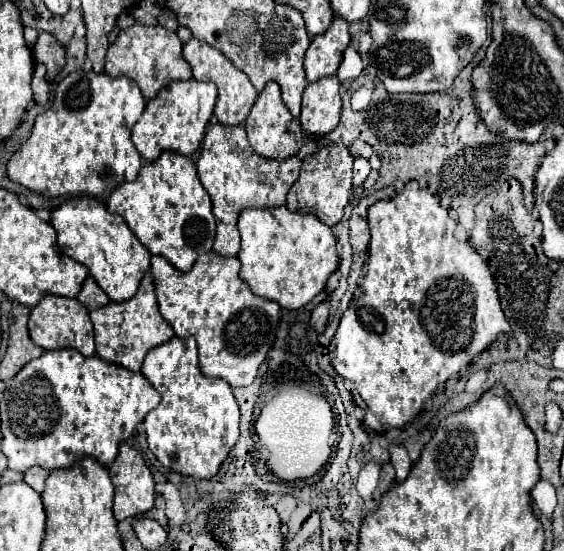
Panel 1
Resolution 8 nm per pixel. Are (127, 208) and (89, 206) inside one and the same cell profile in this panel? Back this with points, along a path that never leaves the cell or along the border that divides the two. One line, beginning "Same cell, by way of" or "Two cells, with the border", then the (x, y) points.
Two cells, with the border (105, 200), (108, 210), (111, 213), (120, 214), (124, 218), (130, 230), (134, 232), (138, 240), (150, 251), (151, 255)

